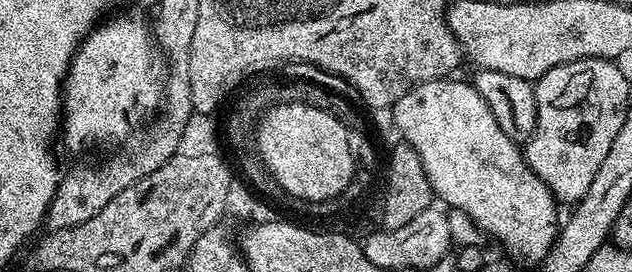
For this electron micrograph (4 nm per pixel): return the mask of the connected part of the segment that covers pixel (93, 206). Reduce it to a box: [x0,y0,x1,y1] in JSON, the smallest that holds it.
[45,84,194,230]

